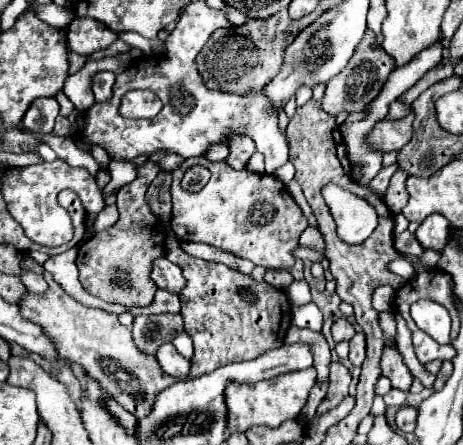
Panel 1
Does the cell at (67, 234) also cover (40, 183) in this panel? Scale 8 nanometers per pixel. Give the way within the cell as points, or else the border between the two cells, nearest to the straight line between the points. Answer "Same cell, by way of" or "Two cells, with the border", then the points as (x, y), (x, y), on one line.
Same cell, by way of (52, 224)

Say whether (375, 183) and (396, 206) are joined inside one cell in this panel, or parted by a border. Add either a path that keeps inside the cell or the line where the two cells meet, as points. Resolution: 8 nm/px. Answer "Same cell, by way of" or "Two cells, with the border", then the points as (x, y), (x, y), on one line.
Two cells, with the border (382, 196), (386, 195), (388, 186), (390, 185), (390, 180), (392, 179), (394, 172), (396, 172), (396, 170), (399, 167)

